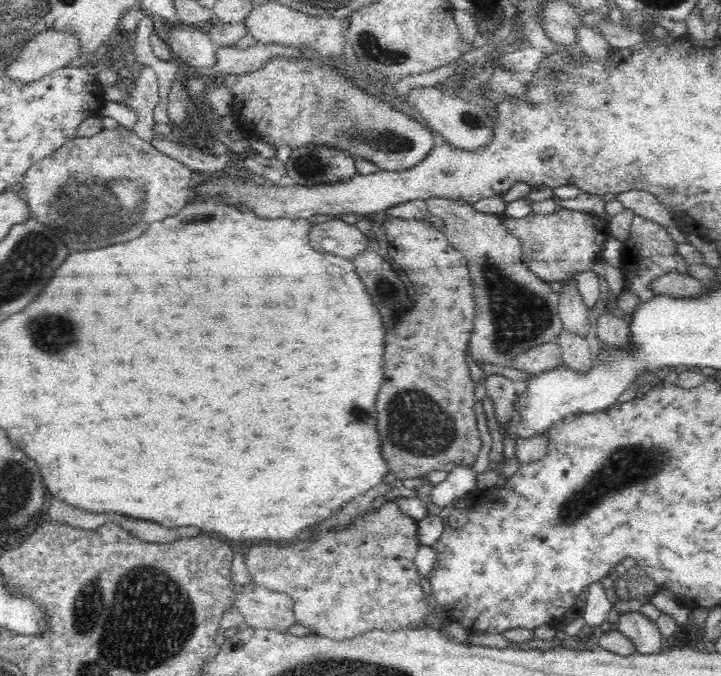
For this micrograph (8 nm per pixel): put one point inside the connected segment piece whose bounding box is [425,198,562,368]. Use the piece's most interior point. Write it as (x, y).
(515, 310)

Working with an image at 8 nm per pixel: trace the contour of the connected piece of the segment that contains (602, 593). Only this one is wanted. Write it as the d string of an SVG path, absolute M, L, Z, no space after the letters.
M600 581L589 584L583 618L586 630L593 626L606 626L609 612L613 609L612 594Z

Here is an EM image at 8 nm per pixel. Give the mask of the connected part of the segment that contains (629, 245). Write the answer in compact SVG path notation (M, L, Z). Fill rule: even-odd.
M634 216L630 227L630 236L621 246L621 268L627 270L625 280L627 287L640 297L641 302L648 302L658 294L652 291L650 284L660 278L662 274L678 271L682 274L688 272L689 264L678 254L678 245L668 233L668 228L642 216Z

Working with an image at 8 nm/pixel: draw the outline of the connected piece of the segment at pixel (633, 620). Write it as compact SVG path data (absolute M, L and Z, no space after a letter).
M626 612L619 615L618 630L634 641L637 652L658 654L662 652L662 635L656 621L650 620L642 612Z

